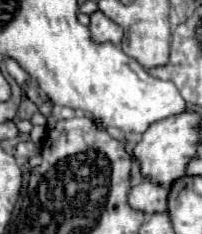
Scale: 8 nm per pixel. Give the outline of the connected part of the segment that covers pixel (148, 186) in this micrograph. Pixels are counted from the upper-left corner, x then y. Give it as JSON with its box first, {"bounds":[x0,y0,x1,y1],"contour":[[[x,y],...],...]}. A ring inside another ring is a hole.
{"bounds":[129,181,167,215],"contour":[[[143,181],[141,185],[129,191],[129,203],[133,209],[143,211],[145,215],[153,215],[159,211],[167,211],[167,189],[155,181]]]}

